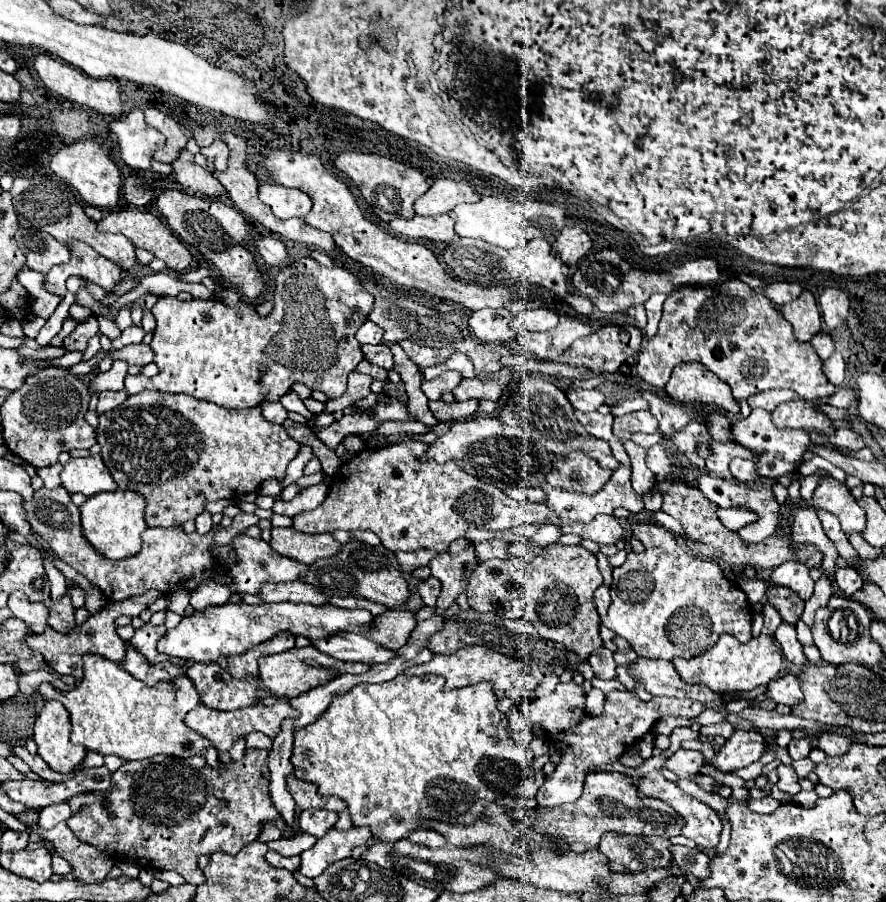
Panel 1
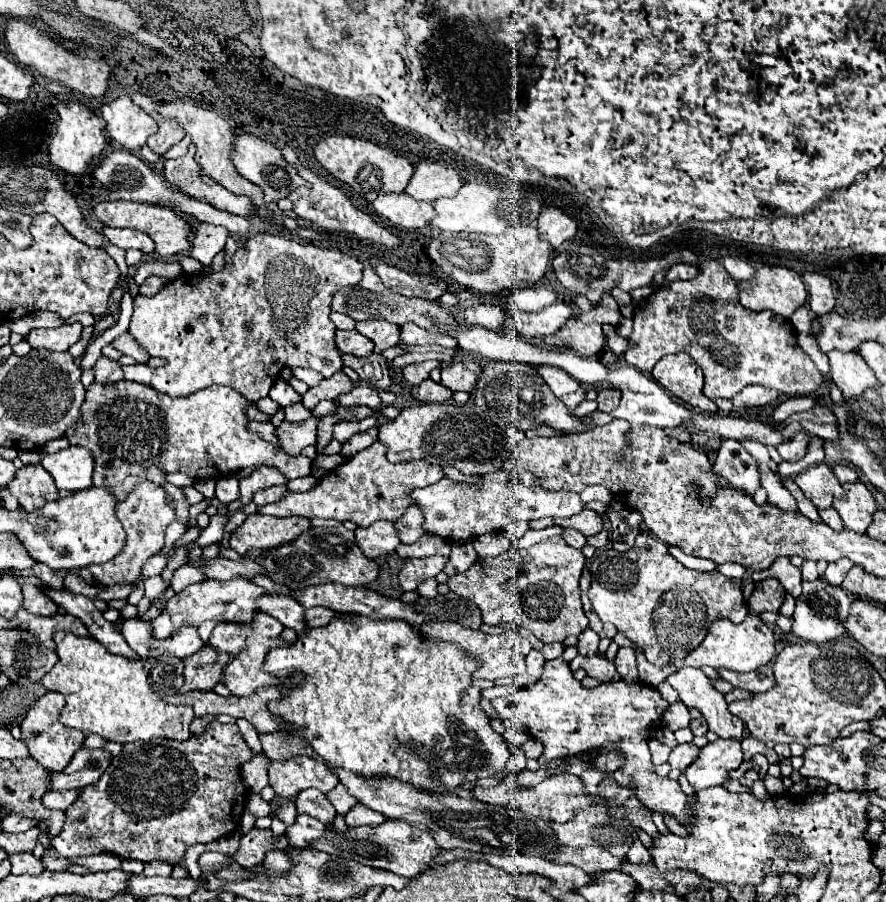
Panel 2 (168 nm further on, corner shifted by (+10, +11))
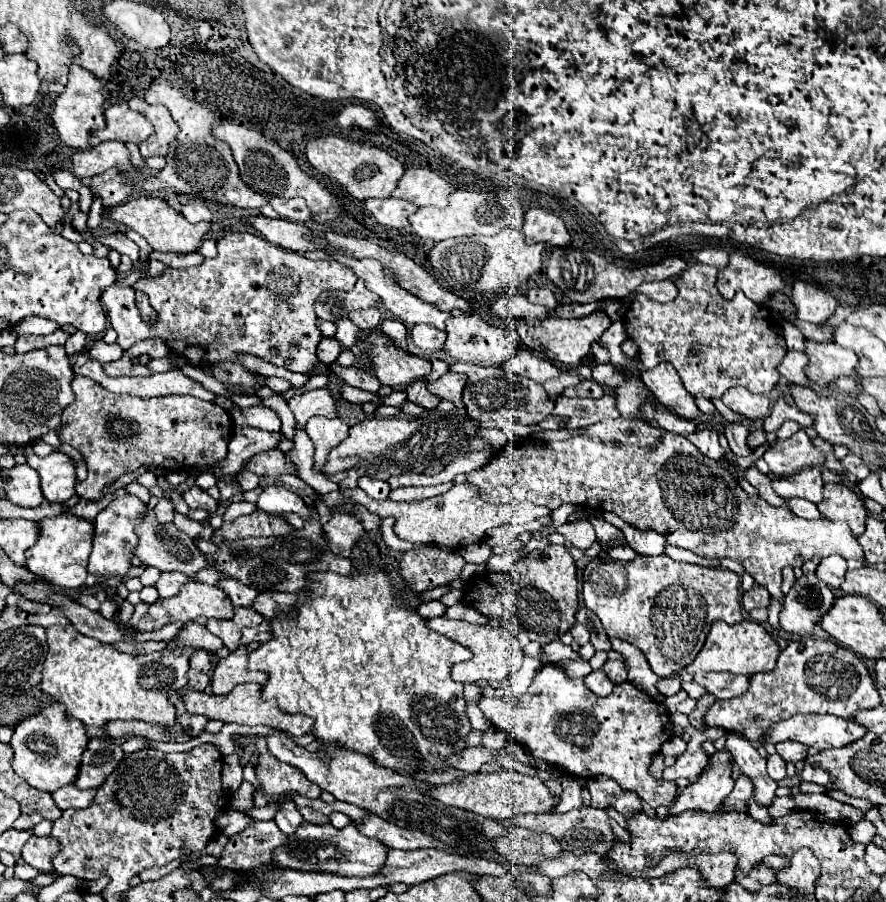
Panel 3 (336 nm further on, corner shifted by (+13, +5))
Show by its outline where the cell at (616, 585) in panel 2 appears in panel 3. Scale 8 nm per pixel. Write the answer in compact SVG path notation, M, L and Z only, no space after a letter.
M637 555L633 561L613 561L609 557L595 557L587 563L583 573L583 603L591 609L603 623L609 637L619 637L633 643L643 651L651 669L659 677L669 677L671 673L687 667L695 655L701 651L711 625L719 619L727 623L739 623L741 613L741 593L739 575L729 569L707 569L691 563L675 561L667 555L647 557Z

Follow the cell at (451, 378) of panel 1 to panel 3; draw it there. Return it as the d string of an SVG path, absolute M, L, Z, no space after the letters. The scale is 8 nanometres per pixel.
M361 331L367 341L365 353L373 357L375 375L383 385L407 387L417 379L425 379L431 373L431 363L417 355L399 349L391 339L379 331Z

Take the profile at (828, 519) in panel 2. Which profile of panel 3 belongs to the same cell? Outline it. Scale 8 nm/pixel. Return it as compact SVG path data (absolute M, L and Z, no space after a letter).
M789 499L787 503L789 503L789 509L793 513L797 513L799 517L805 517L805 519L823 519L823 515L817 509L817 505L807 501L807 499Z

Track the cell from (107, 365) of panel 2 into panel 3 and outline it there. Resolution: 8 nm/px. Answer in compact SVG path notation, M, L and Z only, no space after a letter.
M125 353L121 359L105 363L103 371L107 377L119 377L119 375L151 375L151 371L141 365L141 363L133 363L133 359L129 359L129 353Z

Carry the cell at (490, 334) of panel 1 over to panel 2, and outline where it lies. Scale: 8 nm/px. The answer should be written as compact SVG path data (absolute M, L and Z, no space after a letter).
M472 305L464 311L468 325L482 325L490 331L500 331L506 323L506 313L498 305Z

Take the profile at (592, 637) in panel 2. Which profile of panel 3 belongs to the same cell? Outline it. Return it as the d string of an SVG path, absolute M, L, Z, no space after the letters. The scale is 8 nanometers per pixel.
M575 625L573 629L571 629L571 635L573 635L573 641L579 645L579 647L583 647L585 643L589 643L589 631L587 631L587 627L585 625Z

